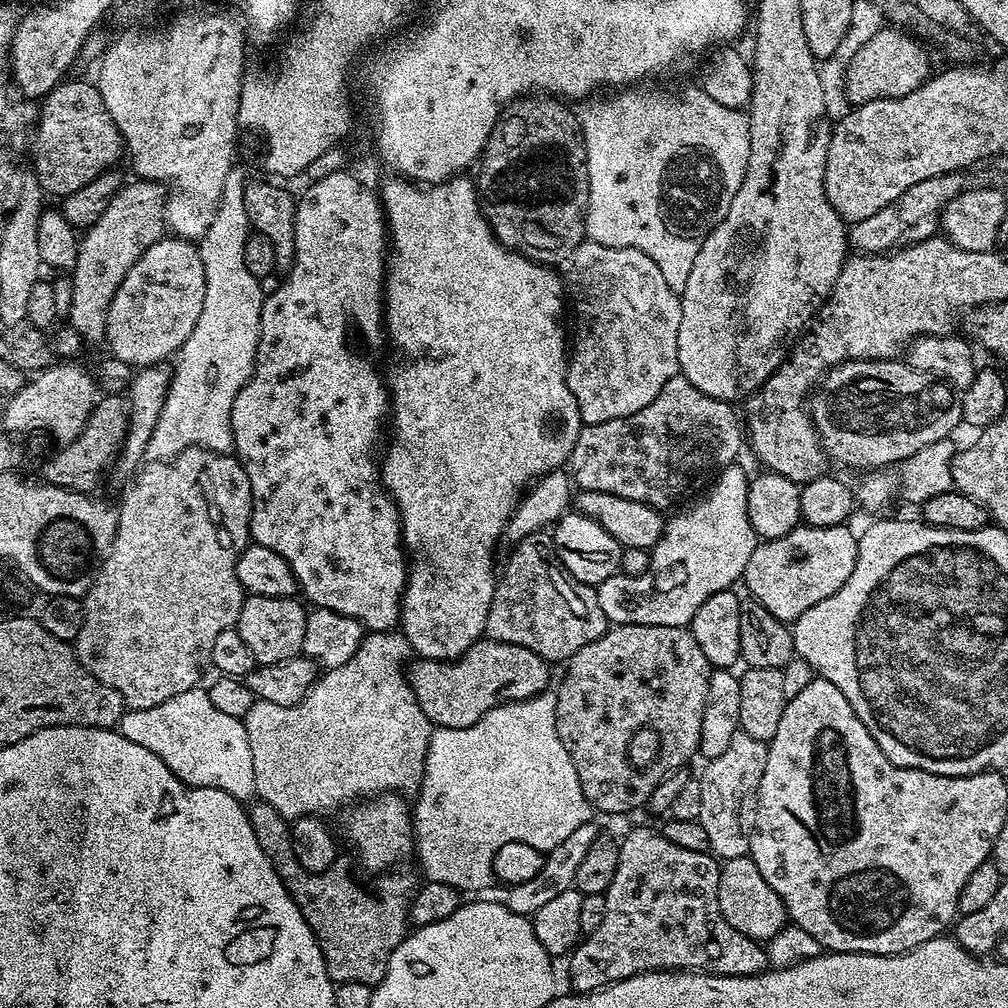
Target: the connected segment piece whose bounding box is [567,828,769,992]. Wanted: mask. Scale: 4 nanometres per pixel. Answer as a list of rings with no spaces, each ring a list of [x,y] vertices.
[[[636,828],[625,840],[619,841],[620,853],[618,854],[618,870],[614,870],[614,882],[610,882],[608,891],[604,893],[606,898],[606,915],[603,916],[598,930],[587,933],[580,943],[572,949],[568,964],[568,976],[572,979],[573,989],[576,992],[593,992],[607,984],[613,984],[619,980],[625,980],[631,976],[637,976],[643,972],[659,972],[661,970],[683,970],[685,972],[709,972],[712,976],[757,976],[759,972],[769,967],[767,951],[757,941],[752,940],[746,934],[734,930],[726,918],[722,918],[722,906],[718,906],[718,878],[720,877],[720,864],[717,857],[708,852],[698,850],[682,850],[682,846],[674,846],[665,838],[663,831],[652,828]]]

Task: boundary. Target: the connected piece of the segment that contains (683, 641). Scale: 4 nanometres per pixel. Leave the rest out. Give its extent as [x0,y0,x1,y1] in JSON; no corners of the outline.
[555,624,714,812]

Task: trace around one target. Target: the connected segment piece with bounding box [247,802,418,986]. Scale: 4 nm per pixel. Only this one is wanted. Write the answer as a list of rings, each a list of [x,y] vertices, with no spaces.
[[[256,802],[251,807],[247,813],[254,838],[258,838],[262,854],[270,858],[284,889],[298,906],[306,926],[310,926],[322,950],[329,978],[336,984],[380,984],[390,954],[394,954],[410,931],[408,907],[418,887],[417,881],[412,881],[410,873],[400,872],[404,870],[389,870],[375,877],[376,892],[371,892],[352,877],[353,861],[344,858],[337,858],[324,872],[307,872],[294,854],[289,821],[269,804]]]

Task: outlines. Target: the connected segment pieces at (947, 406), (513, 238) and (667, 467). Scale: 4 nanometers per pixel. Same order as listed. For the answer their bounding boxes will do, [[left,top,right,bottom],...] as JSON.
[[812,358,962,470],[474,94,588,258],[570,374,742,510]]

